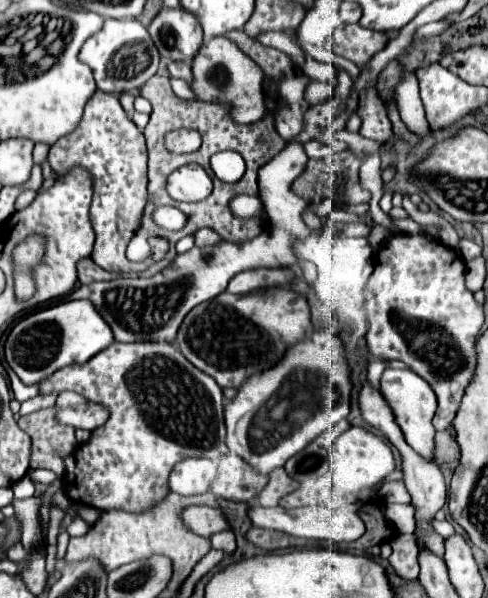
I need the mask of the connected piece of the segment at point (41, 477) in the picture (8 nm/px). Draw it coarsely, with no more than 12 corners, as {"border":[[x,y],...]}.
{"border":[[29,470],[27,478],[51,484],[57,476],[49,470]]}

